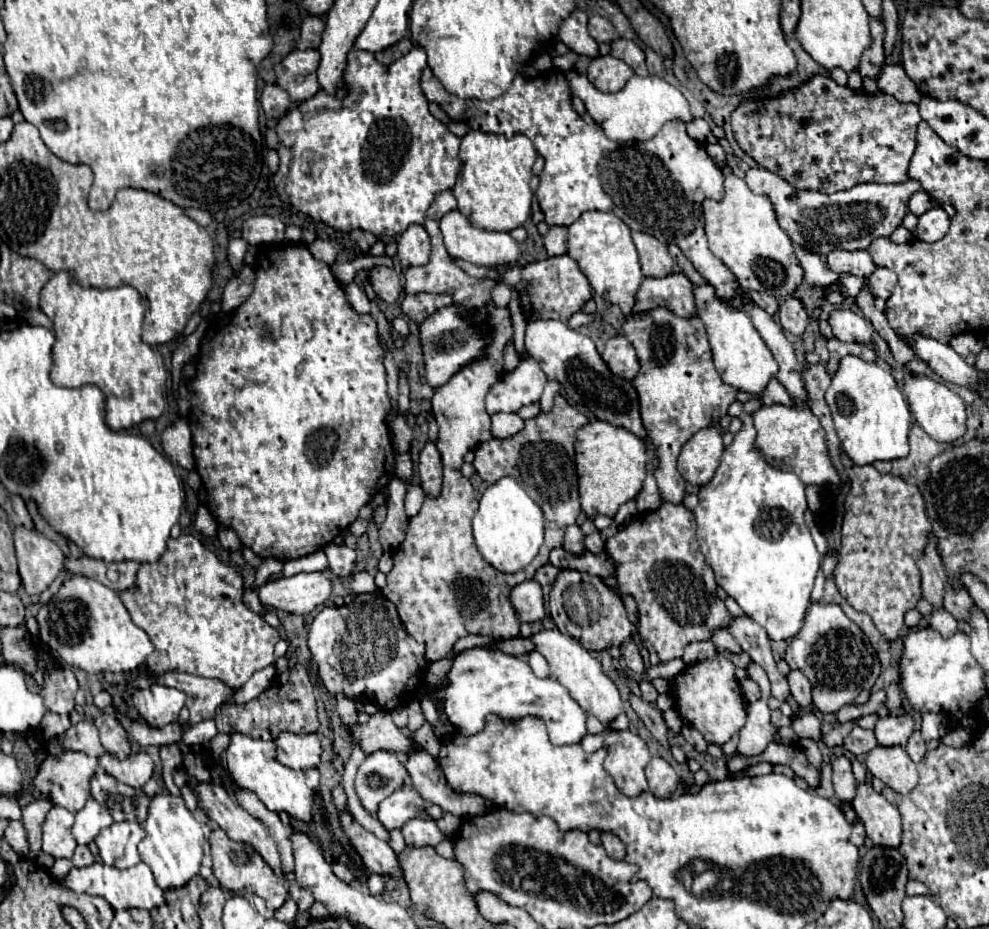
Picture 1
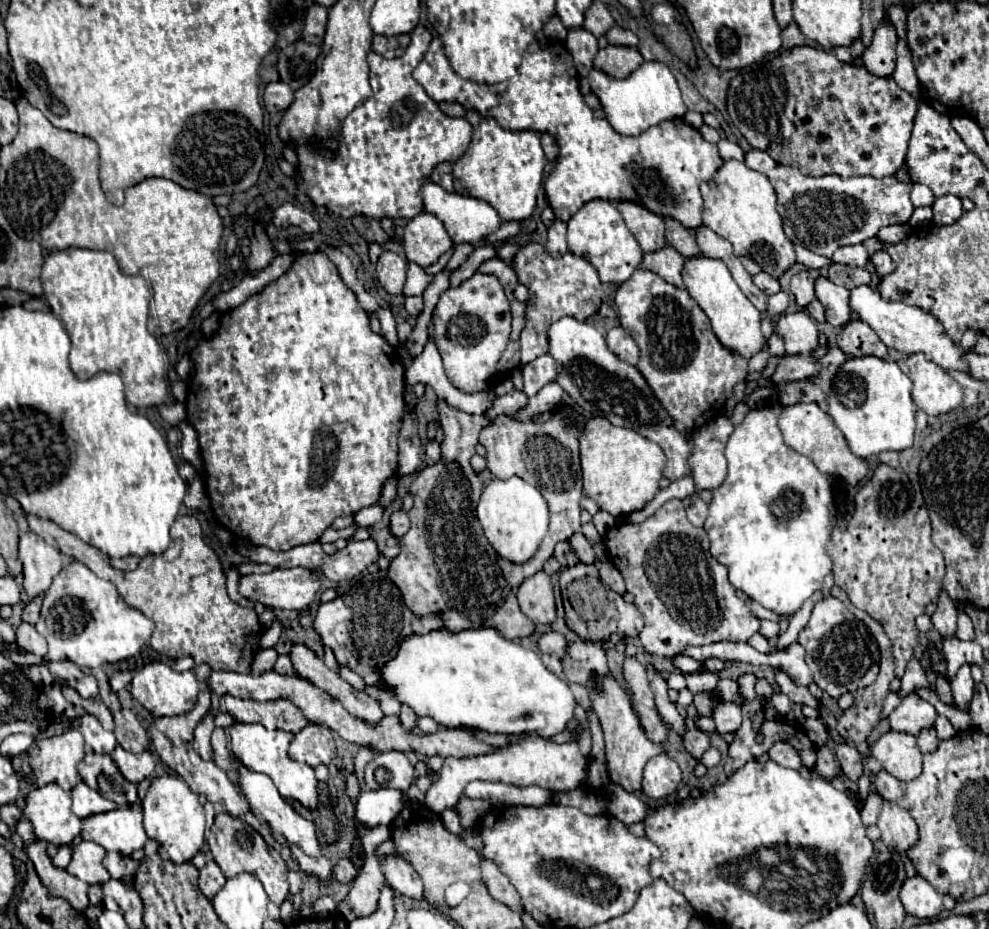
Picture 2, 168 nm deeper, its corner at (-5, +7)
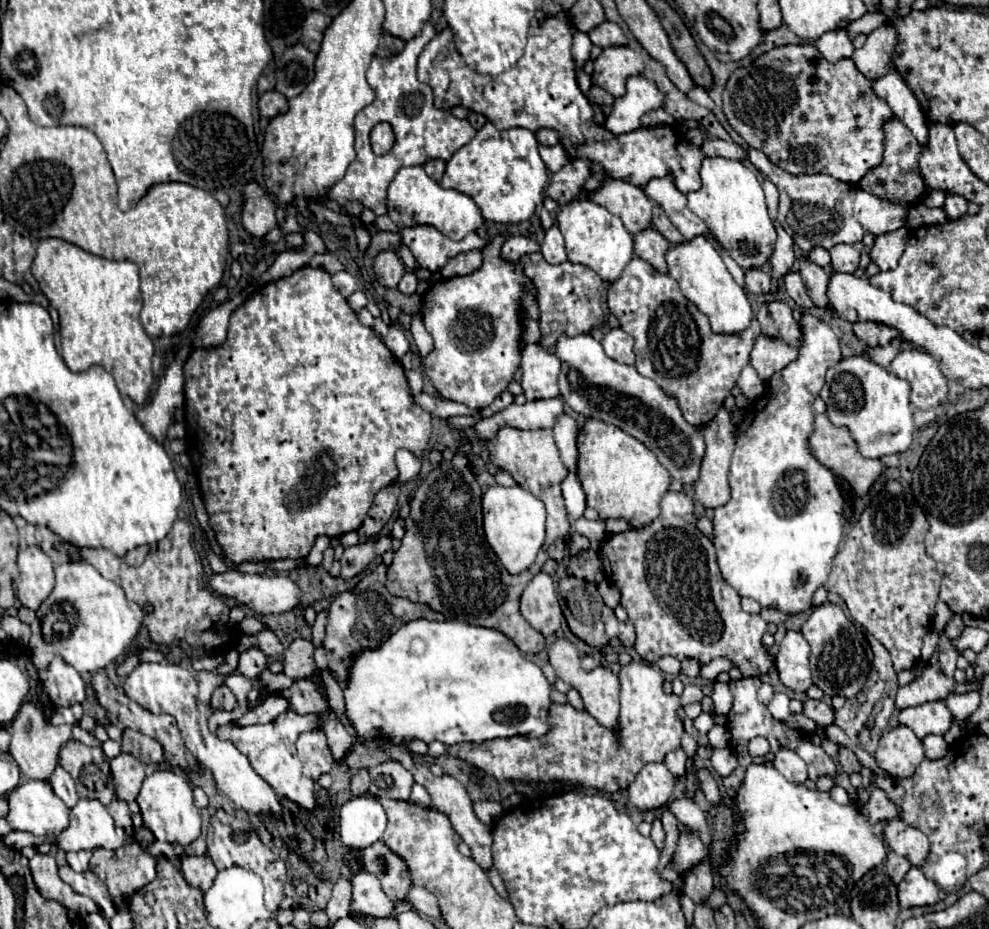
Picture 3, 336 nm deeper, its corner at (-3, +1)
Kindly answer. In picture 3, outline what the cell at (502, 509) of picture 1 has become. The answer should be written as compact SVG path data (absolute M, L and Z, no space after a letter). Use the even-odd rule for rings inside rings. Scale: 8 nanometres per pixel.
M493 486L483 494L483 528L487 542L501 564L511 574L521 574L533 564L539 548L543 546L545 506L537 496L533 496L529 490L523 490L521 486Z

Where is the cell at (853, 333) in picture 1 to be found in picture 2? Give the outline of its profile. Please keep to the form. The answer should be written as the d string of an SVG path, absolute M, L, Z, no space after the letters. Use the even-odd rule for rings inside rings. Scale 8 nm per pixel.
M817 278L815 282L815 296L825 306L825 316L831 326L845 326L853 314L849 306L849 290L829 282L827 278Z

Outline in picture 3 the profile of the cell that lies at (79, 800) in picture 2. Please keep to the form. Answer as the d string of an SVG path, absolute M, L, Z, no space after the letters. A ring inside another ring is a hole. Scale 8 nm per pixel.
M57 766L57 768L53 770L53 776L49 776L47 784L51 786L51 790L53 790L69 808L75 806L75 802L79 800L79 794L77 794L77 790L75 790L73 778L71 778L69 772L65 772L61 766Z

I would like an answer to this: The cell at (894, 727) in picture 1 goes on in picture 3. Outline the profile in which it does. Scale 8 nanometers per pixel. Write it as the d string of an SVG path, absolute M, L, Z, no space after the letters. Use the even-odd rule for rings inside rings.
M927 702L899 712L899 724L911 728L921 740L929 734L945 734L955 718L945 702Z

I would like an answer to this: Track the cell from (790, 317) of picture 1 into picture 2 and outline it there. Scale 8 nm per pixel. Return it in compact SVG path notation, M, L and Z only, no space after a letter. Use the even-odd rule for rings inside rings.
M807 270L795 274L791 280L791 294L795 296L797 306L805 310L815 300L815 278Z

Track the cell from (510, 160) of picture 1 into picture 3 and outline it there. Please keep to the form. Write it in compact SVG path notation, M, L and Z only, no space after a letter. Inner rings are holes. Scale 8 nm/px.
M487 122L481 130L477 130L471 142L467 142L447 160L439 186L471 196L485 220L509 224L533 216L547 180L547 166L537 152L537 140L531 130L497 130L491 122Z

